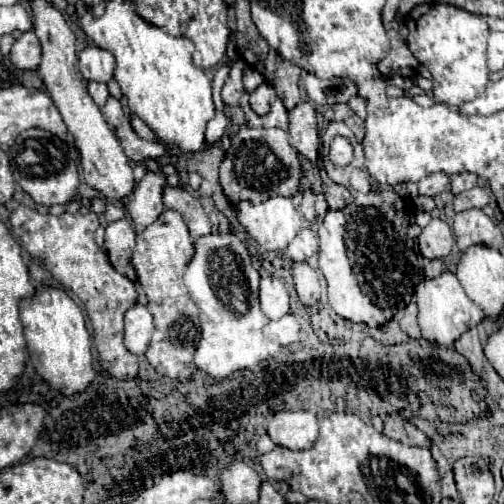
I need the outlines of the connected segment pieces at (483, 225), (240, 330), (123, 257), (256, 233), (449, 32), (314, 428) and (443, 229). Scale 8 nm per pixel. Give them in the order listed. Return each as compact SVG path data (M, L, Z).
M477 208L455 214L453 232L457 238L459 252L465 252L469 246L475 246L475 244L483 244L497 250L503 246L501 230L493 224L489 216L483 214L483 210L477 210Z
M207 234L199 236L193 242L195 252L191 262L187 264L187 270L183 274L183 282L189 290L191 300L199 308L199 320L201 320L201 342L197 346L197 368L207 372L209 376L223 380L235 370L253 368L265 358L271 358L279 352L279 346L275 342L269 342L263 336L263 326L269 322L269 318L259 308L259 272L253 268L249 252L245 244L235 234Z
M117 220L111 222L105 228L105 244L103 248L107 250L107 256L113 264L113 268L127 276L129 280L137 282L137 272L131 264L131 252L135 250L135 230L129 220Z
M269 198L261 204L237 204L241 226L267 250L285 250L305 226L301 212L291 198Z
M429 2L413 8L405 18L409 28L407 46L411 54L433 74L433 96L437 102L461 106L483 92L489 82L487 36L489 26L479 14L441 2Z
M307 410L277 412L267 426L267 434L271 436L271 440L289 450L311 448L317 440L317 432L319 432L317 418Z
M433 218L419 234L419 252L423 254L423 258L429 260L449 256L453 244L455 244L453 232L449 224L443 222L441 218Z

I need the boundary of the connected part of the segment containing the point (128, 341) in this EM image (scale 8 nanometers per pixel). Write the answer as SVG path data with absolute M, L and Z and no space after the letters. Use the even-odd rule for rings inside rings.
M143 304L131 306L125 314L125 348L135 356L143 356L153 336L153 330L153 318L149 310Z

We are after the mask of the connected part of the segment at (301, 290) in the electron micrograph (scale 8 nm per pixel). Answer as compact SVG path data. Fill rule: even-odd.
M307 262L295 264L293 282L295 282L295 290L299 294L299 300L305 306L313 306L315 302L321 300L321 284L319 284L317 272Z

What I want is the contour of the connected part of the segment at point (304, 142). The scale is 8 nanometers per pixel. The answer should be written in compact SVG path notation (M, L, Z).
M309 102L297 104L289 112L289 136L291 144L311 162L319 160L319 130L317 130L317 116Z

